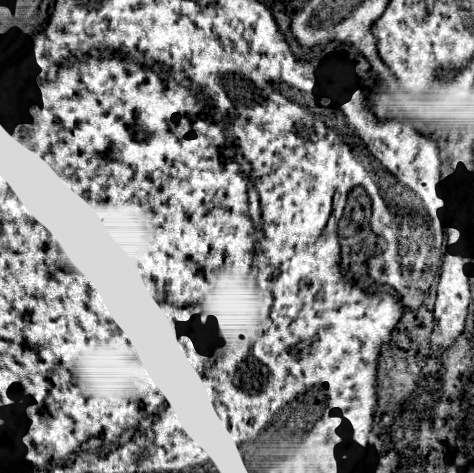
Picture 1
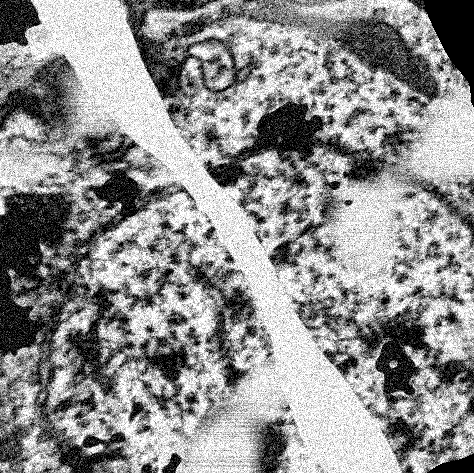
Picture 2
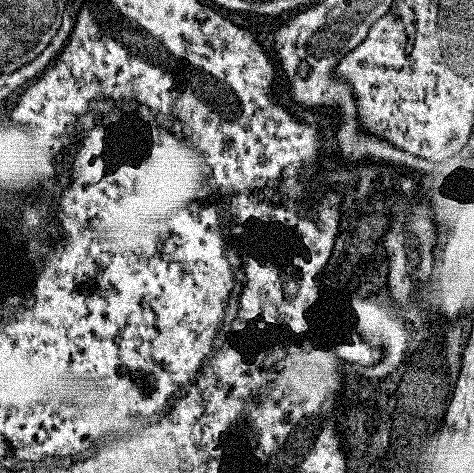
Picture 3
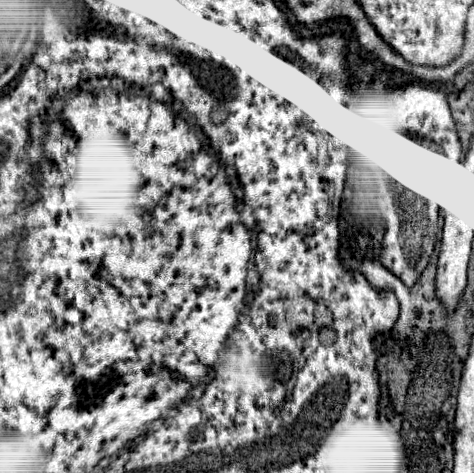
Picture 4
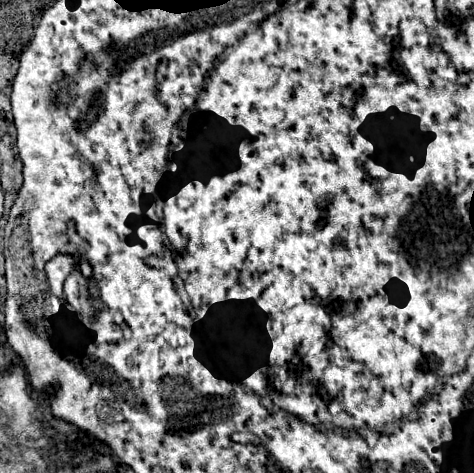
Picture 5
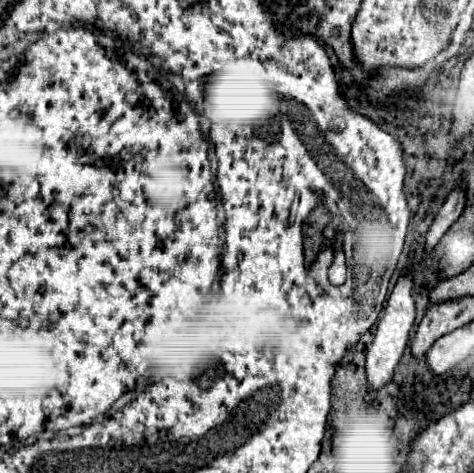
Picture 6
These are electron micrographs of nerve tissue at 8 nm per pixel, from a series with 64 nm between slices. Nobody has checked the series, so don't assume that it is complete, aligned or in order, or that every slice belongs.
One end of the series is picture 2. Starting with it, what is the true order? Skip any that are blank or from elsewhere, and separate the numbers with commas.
2, 5, 6, 1, 4, 3

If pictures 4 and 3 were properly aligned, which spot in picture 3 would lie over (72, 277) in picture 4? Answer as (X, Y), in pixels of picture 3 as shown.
(70, 275)

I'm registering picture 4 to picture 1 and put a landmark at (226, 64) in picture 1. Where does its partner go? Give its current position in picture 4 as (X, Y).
(211, 62)

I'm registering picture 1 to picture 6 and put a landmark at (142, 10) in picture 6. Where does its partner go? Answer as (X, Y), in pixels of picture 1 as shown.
(170, 18)

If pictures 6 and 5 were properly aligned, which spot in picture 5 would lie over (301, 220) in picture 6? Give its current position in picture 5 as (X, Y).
(109, 309)

